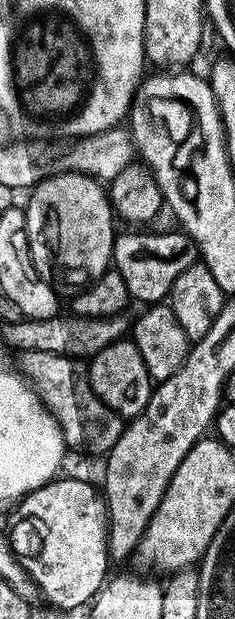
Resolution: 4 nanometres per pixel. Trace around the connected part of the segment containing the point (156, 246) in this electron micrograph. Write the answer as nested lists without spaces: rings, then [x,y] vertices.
[[[127,230],[127,233],[116,235],[115,250],[113,253],[114,271],[121,274],[121,278],[125,278],[125,286],[127,287],[128,297],[132,301],[144,300],[144,305],[150,306],[156,302],[163,302],[168,299],[173,282],[177,278],[177,274],[181,274],[181,270],[189,270],[189,266],[193,266],[200,259],[199,247],[195,244],[195,239],[188,236],[182,230],[174,230],[175,232],[147,232],[151,230]]]

